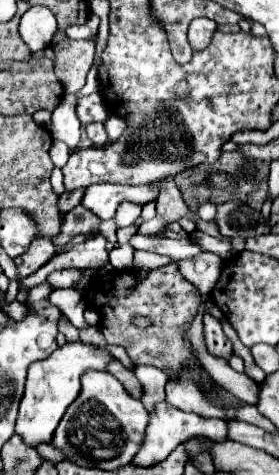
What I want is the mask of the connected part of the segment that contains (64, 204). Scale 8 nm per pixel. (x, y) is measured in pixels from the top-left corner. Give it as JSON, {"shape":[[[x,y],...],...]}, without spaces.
{"shape":[[[82,189],[80,191],[70,191],[70,193],[62,193],[58,197],[58,209],[60,209],[60,213],[68,213],[70,209],[74,209],[80,203],[80,195],[82,193],[84,193]]]}

